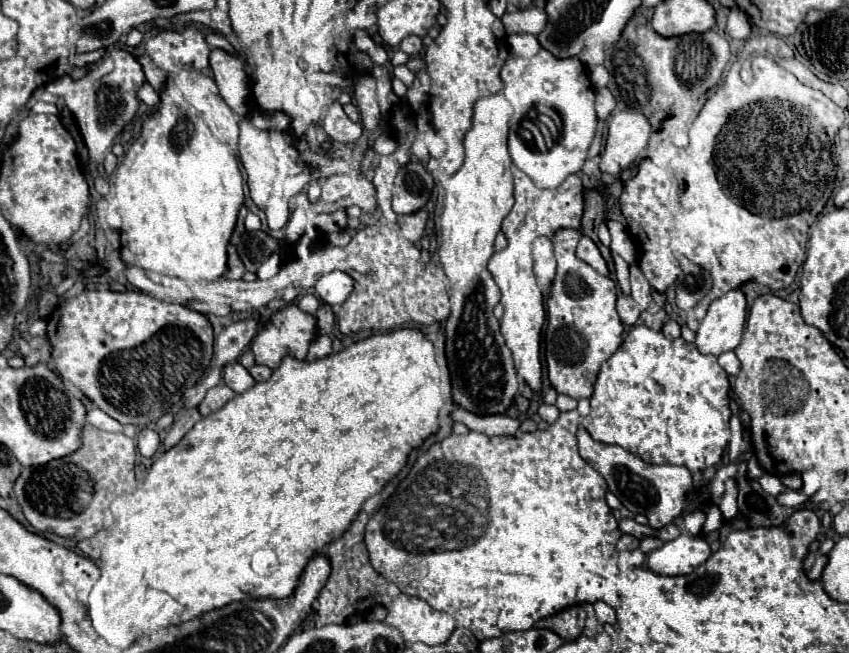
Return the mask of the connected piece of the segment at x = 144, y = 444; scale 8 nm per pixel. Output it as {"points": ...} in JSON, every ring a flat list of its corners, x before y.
{"points":[[141,428,135,440,137,440,141,456,145,456,145,458,151,458,161,444,161,438,159,438,157,430,153,430,153,428]]}

